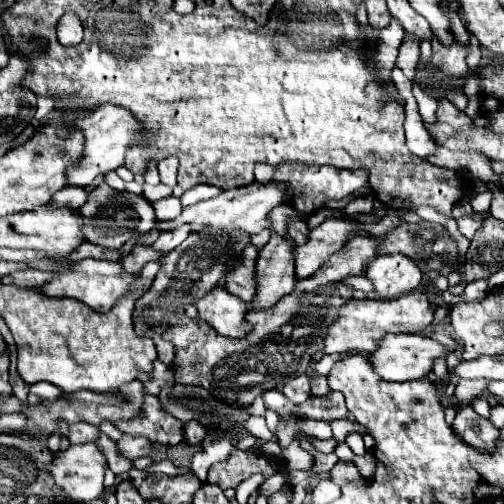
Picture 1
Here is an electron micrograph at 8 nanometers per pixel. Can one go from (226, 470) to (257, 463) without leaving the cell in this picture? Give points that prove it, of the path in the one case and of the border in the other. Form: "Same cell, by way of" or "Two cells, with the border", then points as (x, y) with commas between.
Same cell, by way of (242, 465)

